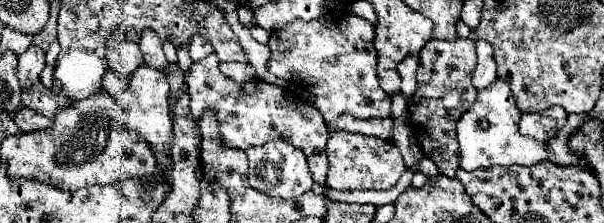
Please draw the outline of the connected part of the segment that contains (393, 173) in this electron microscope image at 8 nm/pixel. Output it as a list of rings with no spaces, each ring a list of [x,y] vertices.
[[[332,131],[326,143],[326,153],[330,161],[326,183],[338,191],[390,189],[406,170],[402,155],[393,142],[380,141],[368,135]]]

